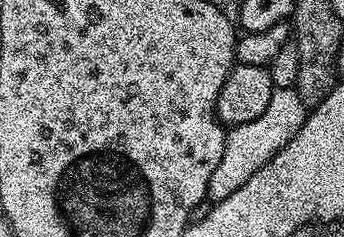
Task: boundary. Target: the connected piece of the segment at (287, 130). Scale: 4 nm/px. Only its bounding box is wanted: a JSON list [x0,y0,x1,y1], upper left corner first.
[207,87,309,203]

